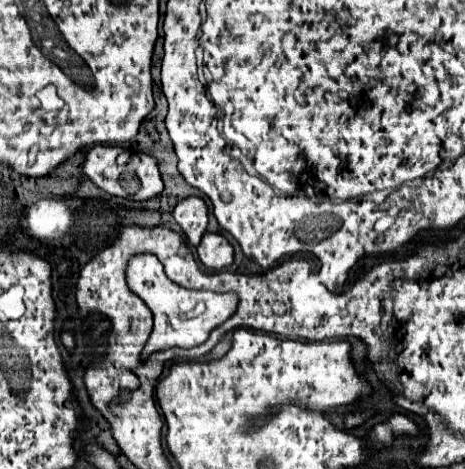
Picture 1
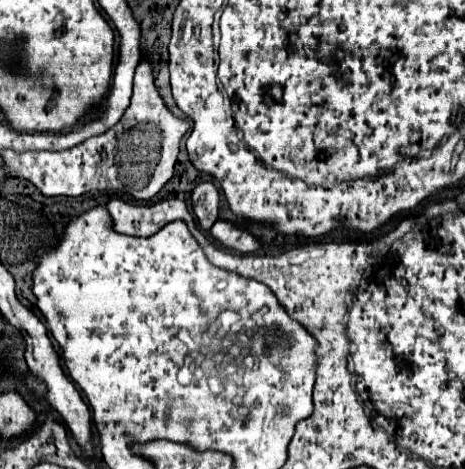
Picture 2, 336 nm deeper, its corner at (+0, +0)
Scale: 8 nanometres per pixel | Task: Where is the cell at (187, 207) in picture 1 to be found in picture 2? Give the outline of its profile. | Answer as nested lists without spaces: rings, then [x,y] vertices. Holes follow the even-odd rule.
[[[203,181],[193,189],[193,211],[199,219],[201,229],[209,231],[211,225],[217,221],[219,213],[219,191],[211,181]]]

